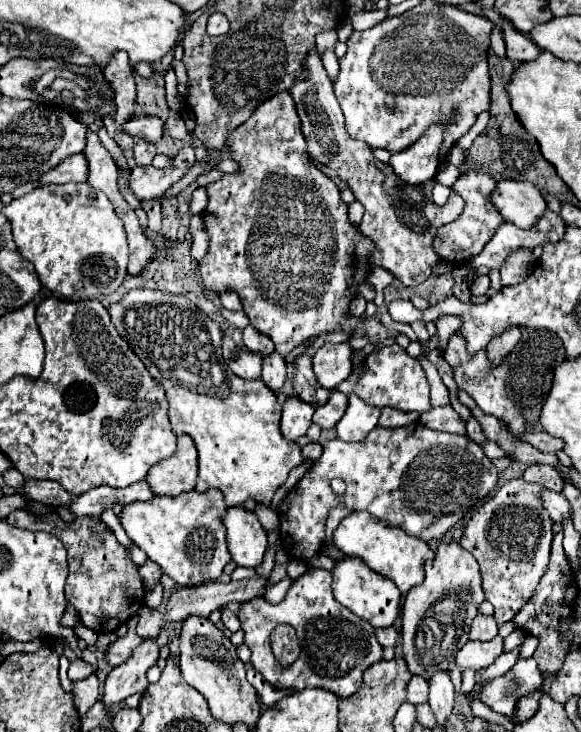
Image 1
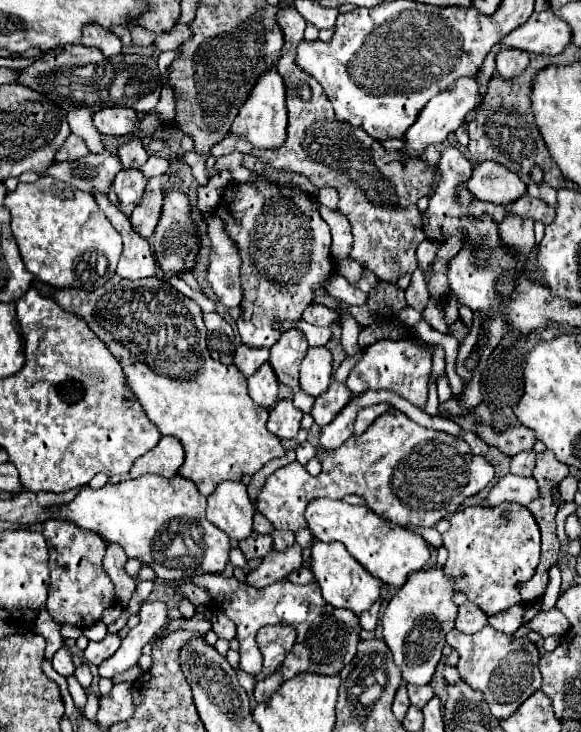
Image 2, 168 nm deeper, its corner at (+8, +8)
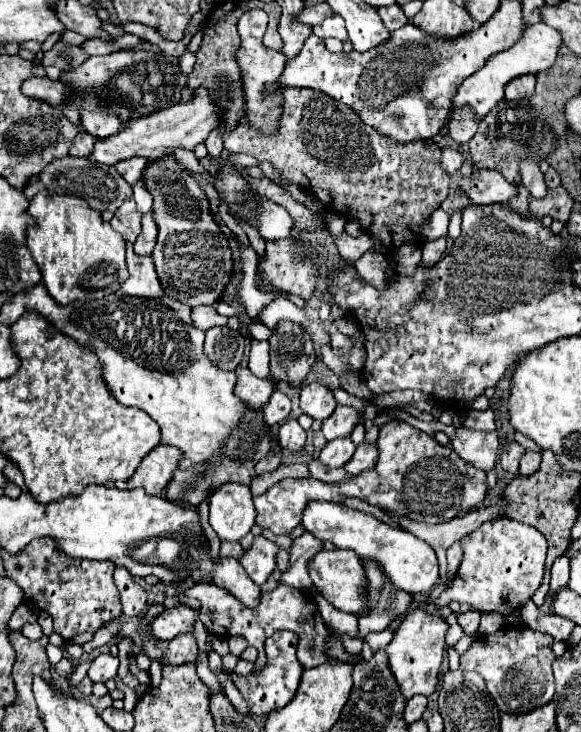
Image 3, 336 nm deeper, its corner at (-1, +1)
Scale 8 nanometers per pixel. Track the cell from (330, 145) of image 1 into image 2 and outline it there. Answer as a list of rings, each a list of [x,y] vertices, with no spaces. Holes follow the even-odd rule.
[[[294,4],[278,12],[278,24],[286,40],[276,70],[286,84],[288,138],[278,150],[260,150],[242,136],[228,132],[222,142],[212,146],[212,156],[220,158],[232,152],[248,152],[274,168],[306,174],[316,188],[334,186],[340,194],[338,210],[344,212],[352,224],[354,246],[350,258],[364,264],[380,280],[396,284],[400,276],[412,274],[418,268],[416,248],[426,236],[422,232],[422,216],[416,202],[430,192],[434,170],[420,158],[404,158],[400,152],[384,150],[380,142],[372,148],[374,138],[362,128],[340,124],[322,86],[296,64],[296,48],[304,40],[306,22]]]

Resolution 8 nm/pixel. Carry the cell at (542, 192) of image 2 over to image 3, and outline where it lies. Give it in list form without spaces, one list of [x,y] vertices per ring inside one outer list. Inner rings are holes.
[[[527,159],[519,163],[519,173],[521,173],[521,183],[529,189],[529,193],[535,197],[535,199],[541,199],[545,197],[547,193],[547,187],[545,187],[545,181],[543,181],[543,173],[539,171],[539,165],[537,163],[529,163]]]

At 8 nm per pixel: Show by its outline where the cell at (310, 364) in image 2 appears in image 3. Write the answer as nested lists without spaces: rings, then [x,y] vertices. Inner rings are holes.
[[[313,383],[313,385],[305,385],[301,389],[301,411],[313,419],[327,419],[333,409],[335,409],[335,399],[333,399],[333,393],[321,385],[321,383]]]

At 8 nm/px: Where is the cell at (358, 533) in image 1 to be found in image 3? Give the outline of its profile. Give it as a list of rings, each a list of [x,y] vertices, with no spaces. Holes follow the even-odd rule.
[[[309,501],[303,515],[301,515],[303,527],[313,533],[321,541],[331,541],[337,549],[351,549],[355,551],[361,559],[373,559],[377,561],[383,569],[385,575],[403,591],[411,595],[427,595],[439,581],[439,571],[437,571],[437,557],[435,551],[415,535],[393,529],[387,523],[349,509],[341,503],[333,501]]]

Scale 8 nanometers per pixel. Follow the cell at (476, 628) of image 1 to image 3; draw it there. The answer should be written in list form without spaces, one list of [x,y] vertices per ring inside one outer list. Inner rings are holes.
[[[469,611],[469,613],[459,615],[459,617],[457,617],[457,623],[461,625],[461,629],[463,629],[467,635],[473,635],[473,633],[477,633],[477,629],[479,629],[479,617],[481,617],[479,611]]]

